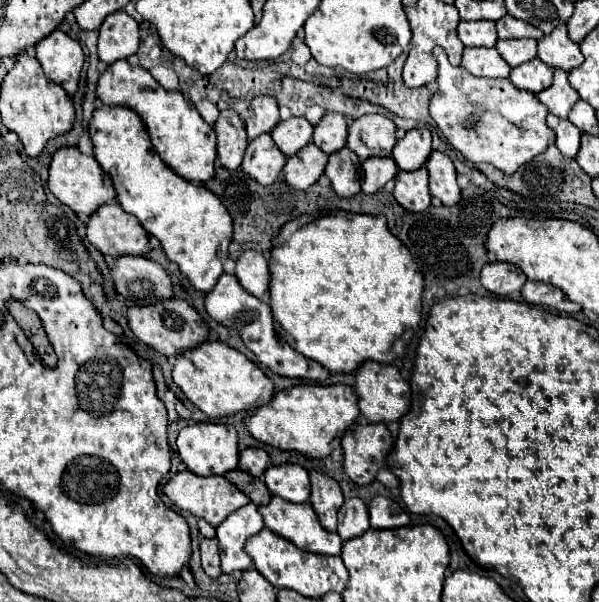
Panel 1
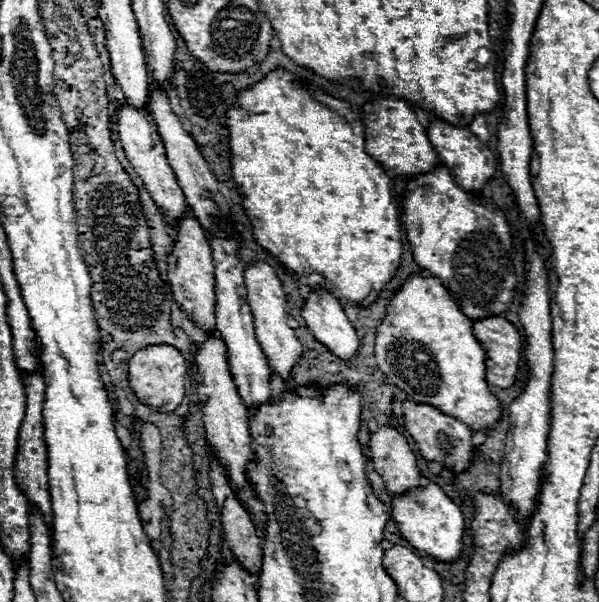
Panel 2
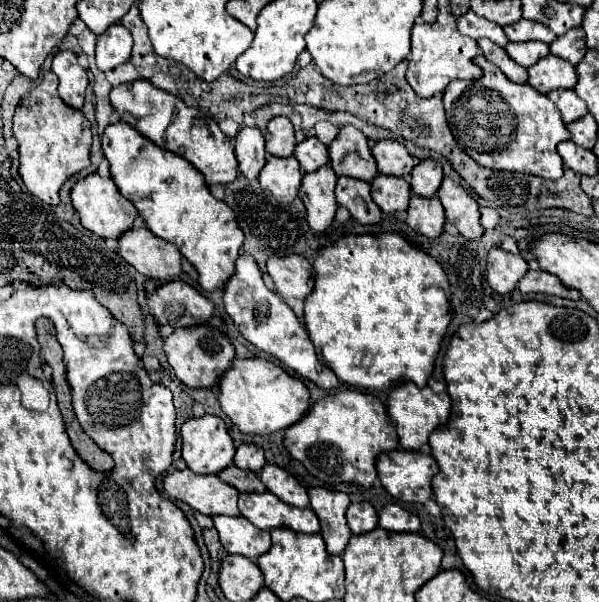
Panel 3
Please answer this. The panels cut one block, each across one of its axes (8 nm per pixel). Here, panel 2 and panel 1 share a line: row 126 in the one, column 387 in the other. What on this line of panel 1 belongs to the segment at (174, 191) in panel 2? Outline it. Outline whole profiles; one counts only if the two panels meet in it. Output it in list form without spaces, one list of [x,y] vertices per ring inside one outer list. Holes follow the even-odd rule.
[[[366,114],[356,118],[348,128],[348,148],[360,160],[374,156],[390,156],[396,144],[396,124],[382,114]]]

